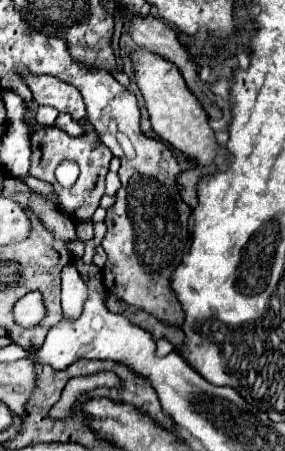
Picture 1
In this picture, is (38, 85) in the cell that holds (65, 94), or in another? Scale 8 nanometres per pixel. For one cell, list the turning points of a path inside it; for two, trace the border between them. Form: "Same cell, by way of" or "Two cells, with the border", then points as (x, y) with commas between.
Same cell, by way of (59, 94), (51, 81)

